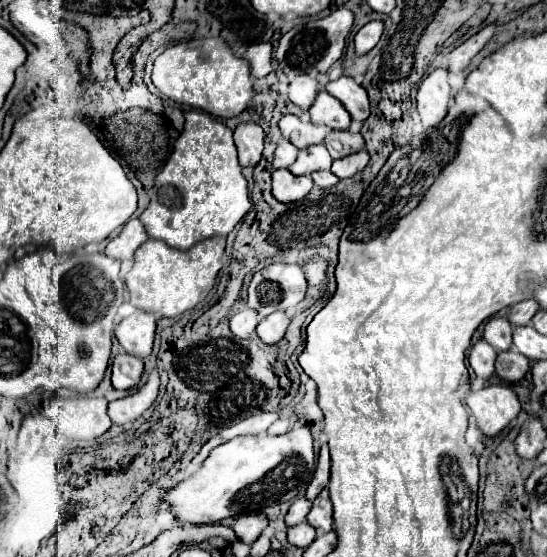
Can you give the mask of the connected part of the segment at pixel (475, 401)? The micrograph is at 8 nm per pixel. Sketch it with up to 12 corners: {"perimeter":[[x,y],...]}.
{"perimeter":[[506,384],[470,392],[466,404],[486,436],[520,414]]}

